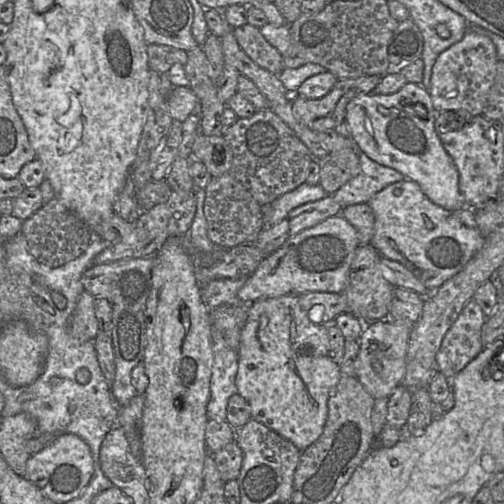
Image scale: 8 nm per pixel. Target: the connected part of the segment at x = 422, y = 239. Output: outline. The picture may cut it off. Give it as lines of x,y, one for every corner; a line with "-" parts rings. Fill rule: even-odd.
412,180
390,184
370,200
369,206
375,217
371,244
382,257
408,268
430,293
459,273
484,245
474,209
446,210
431,202

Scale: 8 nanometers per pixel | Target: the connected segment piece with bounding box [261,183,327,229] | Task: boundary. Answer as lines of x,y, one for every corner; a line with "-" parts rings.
304,183
296,189
280,196
269,205
261,207
263,215
263,229
271,228
281,222
295,208
308,202
321,200
327,196
324,189
318,185

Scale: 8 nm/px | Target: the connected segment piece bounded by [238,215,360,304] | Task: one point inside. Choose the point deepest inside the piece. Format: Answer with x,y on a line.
318,259

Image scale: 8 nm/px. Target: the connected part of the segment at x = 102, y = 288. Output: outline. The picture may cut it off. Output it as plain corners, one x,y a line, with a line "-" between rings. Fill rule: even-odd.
128,258
114,262
93,265
85,270
81,282
85,291
95,298
105,298
111,304
127,305
133,309
145,310
151,290
151,272
155,258

